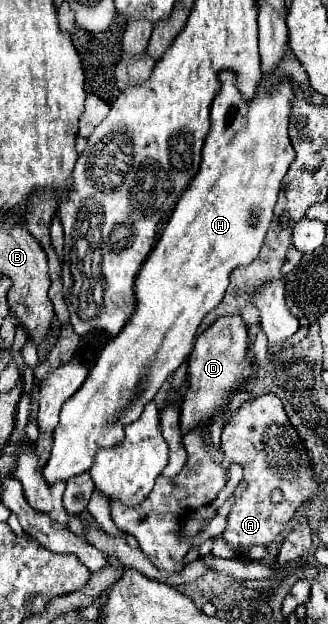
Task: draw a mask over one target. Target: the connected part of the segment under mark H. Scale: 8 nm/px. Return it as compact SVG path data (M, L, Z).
M221 72L219 80L221 92L211 106L211 128L205 138L201 168L179 198L159 242L155 244L137 274L137 308L133 316L129 318L121 334L107 342L85 384L71 400L63 404L63 410L59 412L59 424L53 430L51 458L43 468L43 478L47 484L67 482L73 476L87 472L93 466L99 448L111 448L117 446L117 442L123 442L123 428L141 416L145 404L153 400L167 376L173 374L193 350L197 326L201 324L203 316L223 300L231 270L251 264L257 258L259 248L265 240L281 180L287 174L289 164L295 160L295 150L287 134L287 120L293 106L293 90L285 80L269 94L257 92L251 102L245 102L235 86L233 72Z

